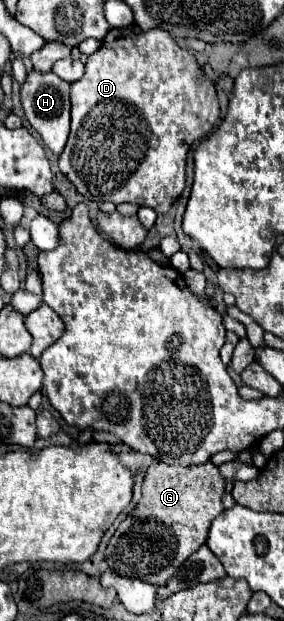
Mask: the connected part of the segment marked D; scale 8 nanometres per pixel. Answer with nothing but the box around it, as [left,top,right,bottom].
[60,24,220,214]

